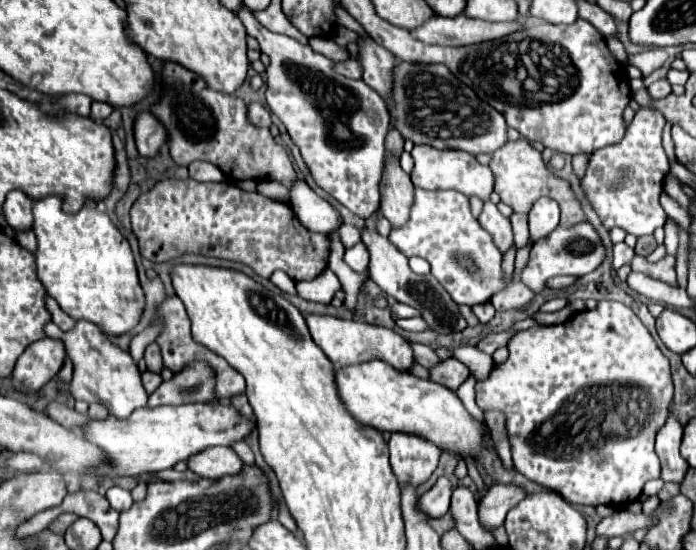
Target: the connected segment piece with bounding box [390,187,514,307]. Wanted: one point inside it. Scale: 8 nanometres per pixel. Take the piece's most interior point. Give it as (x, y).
(441, 228)

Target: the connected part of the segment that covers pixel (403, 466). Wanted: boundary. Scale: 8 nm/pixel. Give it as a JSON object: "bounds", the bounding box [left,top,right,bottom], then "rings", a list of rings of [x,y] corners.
{"bounds":[388,433,442,485],"rings":[[[392,433],[388,447],[394,475],[412,485],[424,483],[434,473],[442,453],[432,441],[414,433]]]}

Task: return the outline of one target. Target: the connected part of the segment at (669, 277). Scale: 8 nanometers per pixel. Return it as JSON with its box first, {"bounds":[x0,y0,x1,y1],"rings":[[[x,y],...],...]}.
{"bounds":[642,257,676,285],"rings":[[[664,257],[658,263],[646,263],[646,269],[642,269],[652,279],[664,281],[668,285],[676,285],[676,271],[674,271],[674,257]]]}

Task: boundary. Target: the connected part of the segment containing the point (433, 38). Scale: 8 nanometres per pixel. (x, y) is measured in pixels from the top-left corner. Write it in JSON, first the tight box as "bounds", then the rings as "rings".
{"bounds":[412,13,520,47],"rings":[[[460,13],[458,17],[440,17],[432,15],[420,27],[412,29],[412,37],[426,45],[442,47],[464,47],[474,43],[484,43],[490,39],[506,37],[520,29],[520,23],[490,23],[482,19],[472,19]]]}

